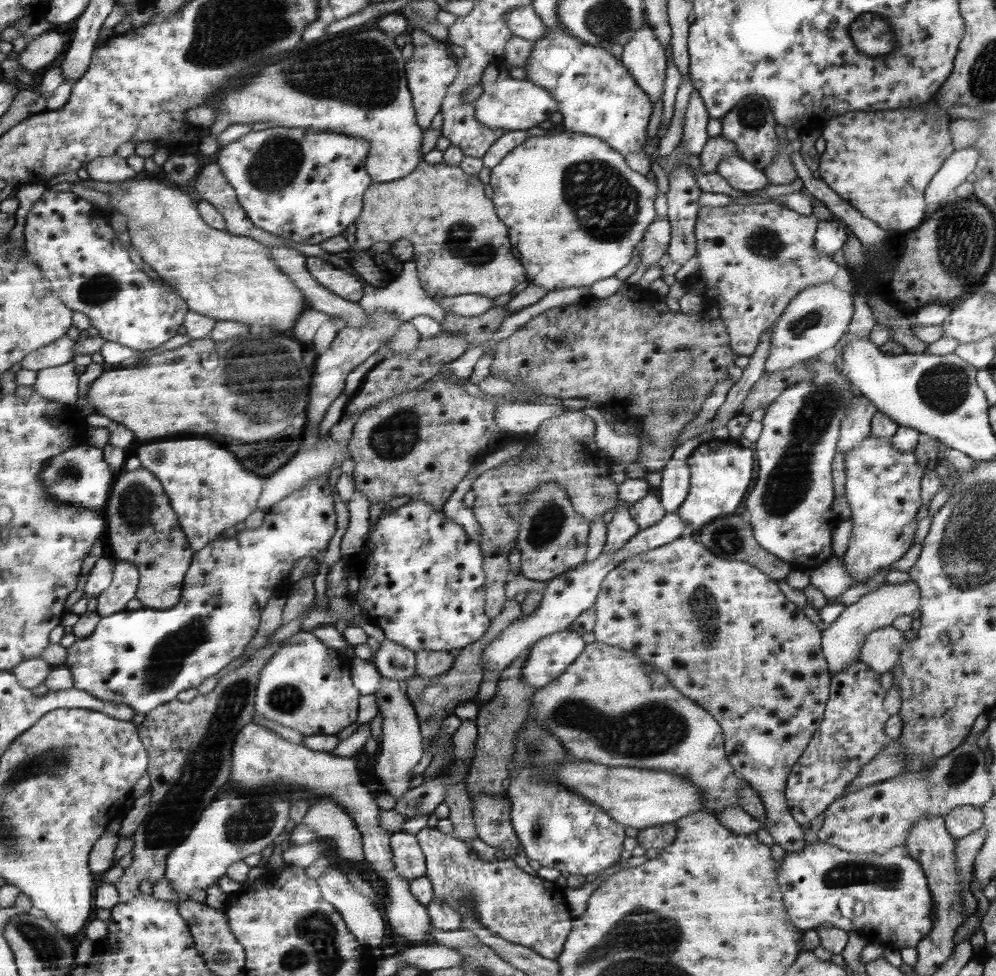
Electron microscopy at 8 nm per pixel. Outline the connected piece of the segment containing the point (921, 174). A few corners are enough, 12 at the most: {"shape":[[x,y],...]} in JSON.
{"shape":[[845,112],[819,179],[891,239],[925,219],[947,115]]}

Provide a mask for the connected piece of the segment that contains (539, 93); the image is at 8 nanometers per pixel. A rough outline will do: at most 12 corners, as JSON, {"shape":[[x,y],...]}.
{"shape":[[487,63],[476,118],[487,128],[528,130],[557,112],[539,85]]}

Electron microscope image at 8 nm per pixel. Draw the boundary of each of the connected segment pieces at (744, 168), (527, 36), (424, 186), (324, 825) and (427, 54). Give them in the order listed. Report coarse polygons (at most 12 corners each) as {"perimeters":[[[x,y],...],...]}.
{"perimeters":[[[725,156],[716,173],[743,193],[765,188],[763,171],[737,156]],[[531,5],[508,10],[502,20],[531,43],[546,31]],[[475,175],[371,182],[351,255],[406,238],[429,296],[526,280]],[[332,800],[310,806],[303,823],[333,840],[337,856],[364,862],[357,824]],[[419,27],[404,62],[416,123],[431,127],[458,62]]]}

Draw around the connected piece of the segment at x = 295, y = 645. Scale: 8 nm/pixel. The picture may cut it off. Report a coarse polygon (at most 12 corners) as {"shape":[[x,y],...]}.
{"shape":[[301,632],[264,666],[256,712],[303,736],[355,722],[350,661]]}

